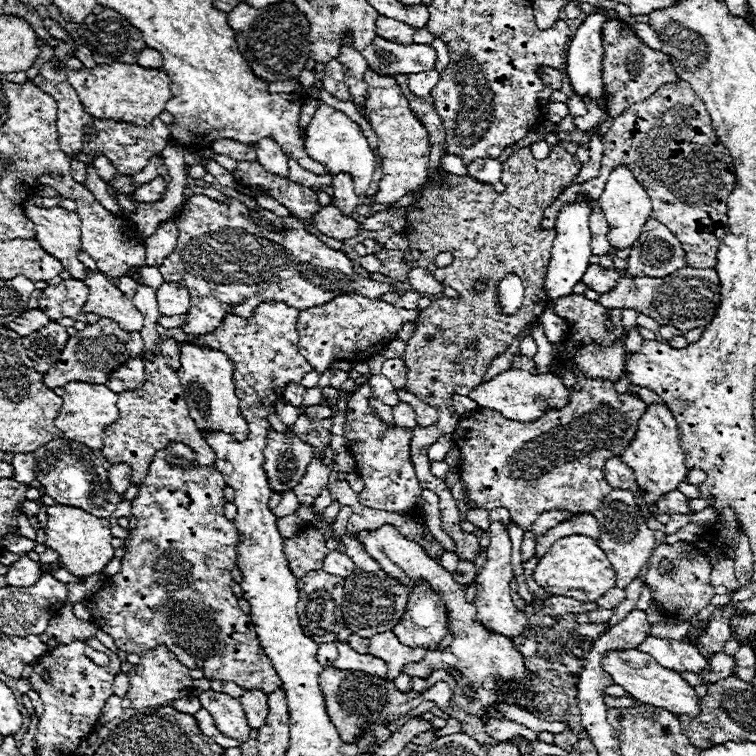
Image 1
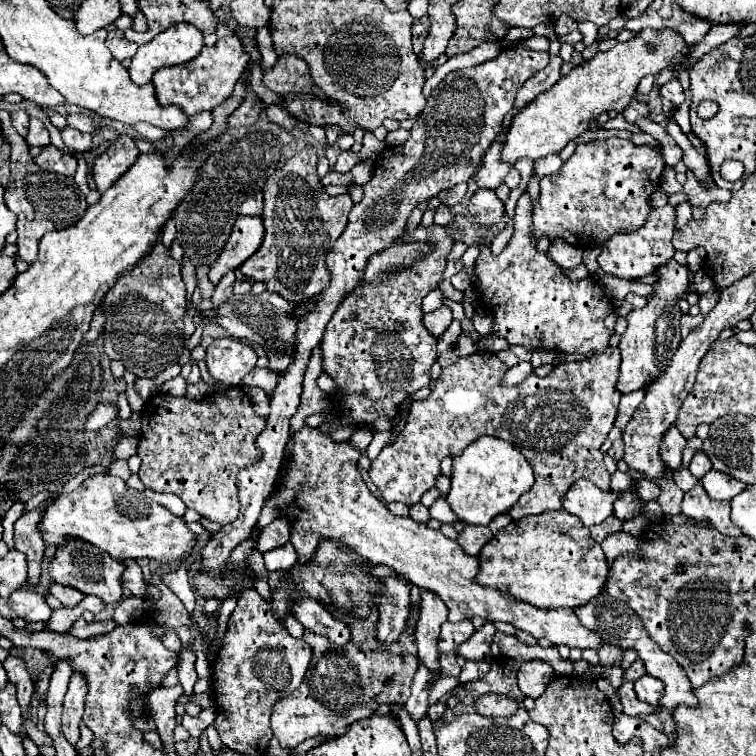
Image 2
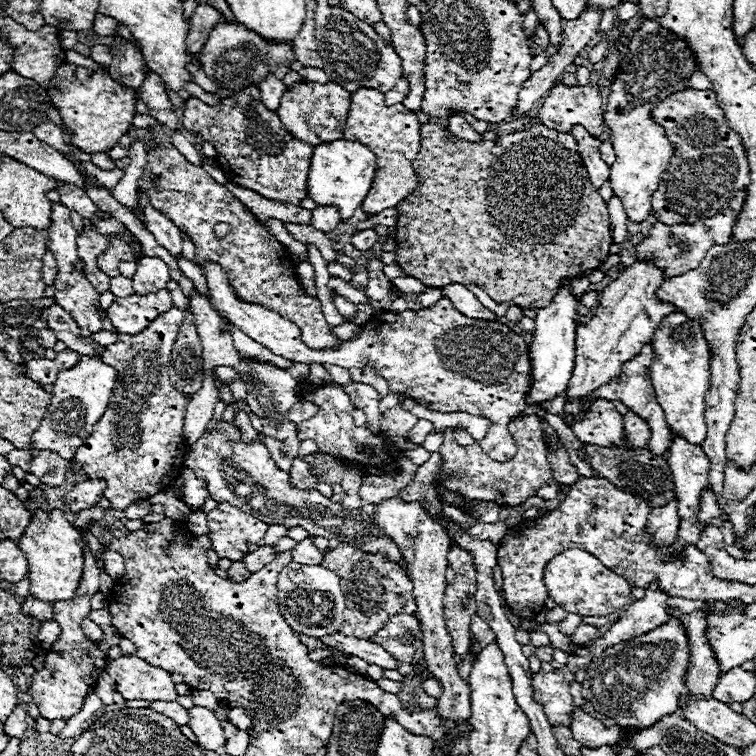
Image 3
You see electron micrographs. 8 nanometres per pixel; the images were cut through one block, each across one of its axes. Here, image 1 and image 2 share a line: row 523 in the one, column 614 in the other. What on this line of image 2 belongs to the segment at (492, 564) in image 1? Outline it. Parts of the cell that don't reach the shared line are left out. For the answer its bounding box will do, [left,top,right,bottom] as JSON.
[562,480,614,526]

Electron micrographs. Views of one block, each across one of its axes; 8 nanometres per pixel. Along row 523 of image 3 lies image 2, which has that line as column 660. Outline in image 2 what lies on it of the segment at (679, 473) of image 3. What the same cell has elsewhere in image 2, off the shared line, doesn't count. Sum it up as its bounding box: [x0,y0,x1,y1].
[634,674,664,706]

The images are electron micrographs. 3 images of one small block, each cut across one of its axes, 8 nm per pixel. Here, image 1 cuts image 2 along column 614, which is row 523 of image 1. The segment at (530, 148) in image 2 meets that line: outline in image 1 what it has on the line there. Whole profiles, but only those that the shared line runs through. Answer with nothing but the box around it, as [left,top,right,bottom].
[44,504,114,578]

